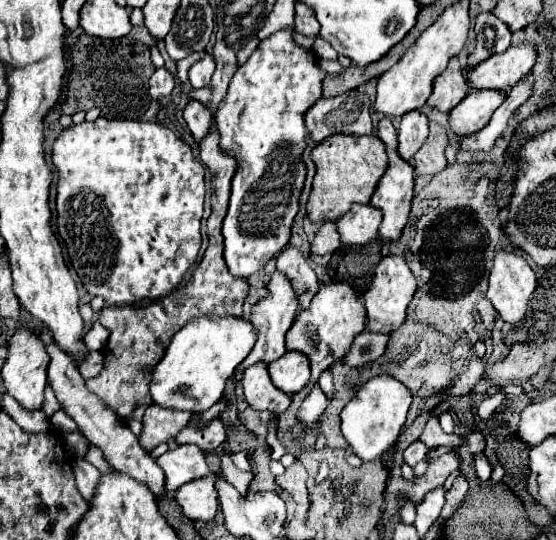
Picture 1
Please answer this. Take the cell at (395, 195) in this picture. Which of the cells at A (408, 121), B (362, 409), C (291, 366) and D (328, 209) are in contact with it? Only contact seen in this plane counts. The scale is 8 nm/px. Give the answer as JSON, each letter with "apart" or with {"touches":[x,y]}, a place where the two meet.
{"A":{"touches":[397,150]},"B":"apart","C":"apart","D":{"touches":[388,164]}}

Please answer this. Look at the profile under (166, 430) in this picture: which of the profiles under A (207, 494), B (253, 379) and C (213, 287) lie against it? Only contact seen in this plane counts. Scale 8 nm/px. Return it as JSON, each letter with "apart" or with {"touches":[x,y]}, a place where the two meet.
{"A":"apart","B":"apart","C":{"touches":[144,411]}}

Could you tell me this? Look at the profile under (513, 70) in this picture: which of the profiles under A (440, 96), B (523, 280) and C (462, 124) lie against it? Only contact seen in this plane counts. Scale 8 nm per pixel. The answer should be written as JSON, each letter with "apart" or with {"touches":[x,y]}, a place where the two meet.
{"A":{"touches":[467,82]},"B":"apart","C":{"touches":[490,88]}}

